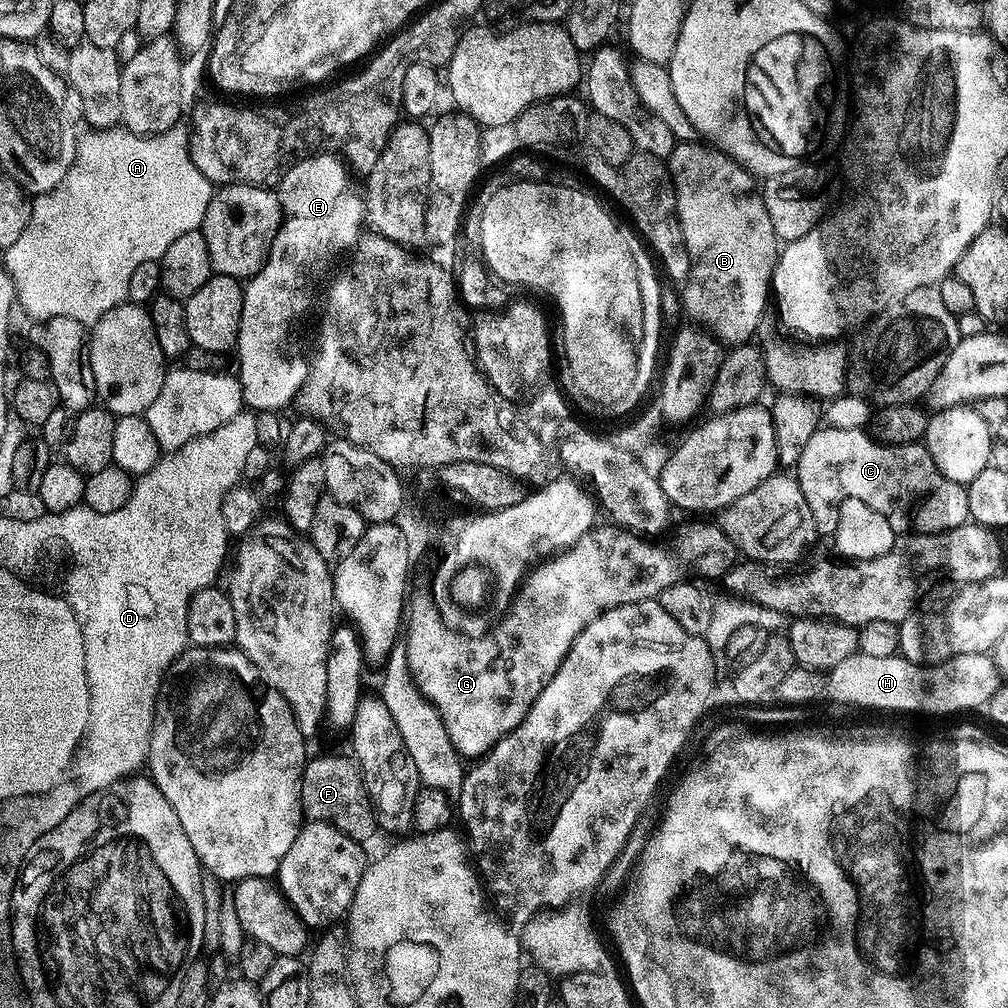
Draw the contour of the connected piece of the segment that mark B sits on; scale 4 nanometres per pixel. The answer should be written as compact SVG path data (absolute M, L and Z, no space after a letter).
M680 142L675 152L666 157L668 173L676 187L675 217L680 221L686 238L686 250L690 267L684 288L684 308L700 324L705 324L717 341L725 340L728 346L740 346L751 338L760 324L764 303L770 300L772 271L782 247L774 234L770 214L766 214L764 197L758 191L757 177L742 165L730 162L719 148L707 143Z

